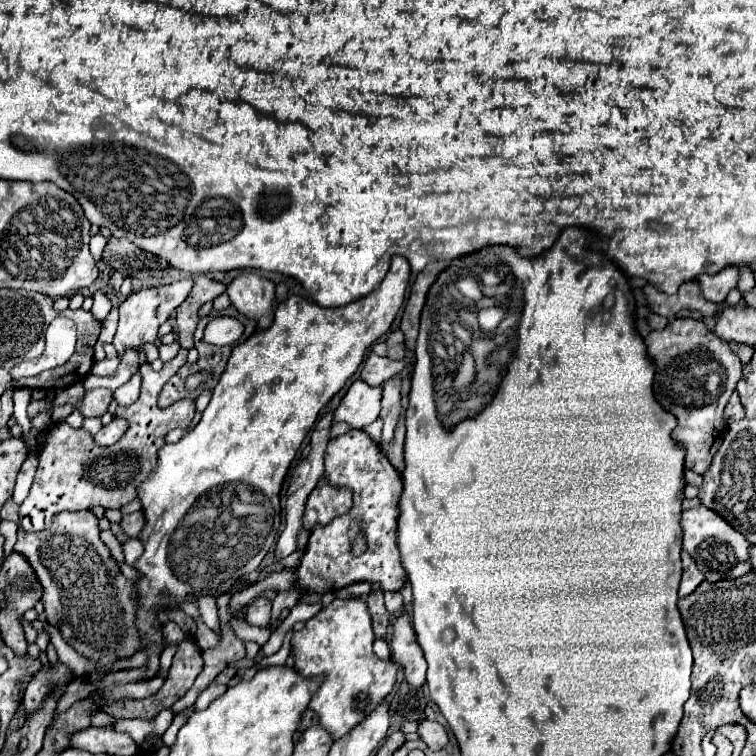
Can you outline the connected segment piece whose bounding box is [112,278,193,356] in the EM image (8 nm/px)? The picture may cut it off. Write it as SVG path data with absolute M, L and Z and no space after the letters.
M186 278L168 285L161 285L160 288L146 288L140 292L130 294L120 304L120 322L114 336L114 348L118 350L118 356L122 356L128 348L142 350L146 342L156 342L158 328L170 318L170 314L184 302L193 286L193 279Z

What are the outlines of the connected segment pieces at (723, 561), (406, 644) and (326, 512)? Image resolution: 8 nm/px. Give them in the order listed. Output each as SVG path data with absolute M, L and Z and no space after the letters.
M696 506L682 512L682 530L684 530L684 550L694 558L698 570L706 576L708 582L738 578L740 574L750 572L748 566L748 540L736 532L724 518L720 518L716 512L708 510L706 506Z
M400 616L392 624L392 638L390 638L390 654L394 662L404 668L406 682L412 688L420 688L426 682L426 660L422 648L416 640L414 628L410 624L410 616Z
M322 476L318 486L312 490L308 504L306 504L306 516L304 516L304 528L312 530L314 526L326 526L336 516L348 512L352 508L352 492L348 488L340 486L328 486L326 478Z

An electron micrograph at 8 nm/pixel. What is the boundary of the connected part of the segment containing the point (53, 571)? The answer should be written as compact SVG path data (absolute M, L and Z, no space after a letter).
M90 510L80 512L60 512L54 516L52 526L38 534L30 534L18 528L18 542L14 550L24 554L24 558L34 568L42 588L42 604L46 610L48 622L56 624L64 636L64 640L82 656L90 658L98 666L112 666L120 658L132 656L140 648L140 636L134 624L136 618L136 604L132 602L132 582L126 580L114 558L110 556L108 548L100 540L98 520Z

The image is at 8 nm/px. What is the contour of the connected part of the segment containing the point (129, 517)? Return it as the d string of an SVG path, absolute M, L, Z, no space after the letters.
M140 510L134 512L134 514L126 514L126 516L122 516L122 520L120 520L122 532L124 532L126 536L130 536L130 538L138 538L140 526L144 526L144 518L140 518Z

